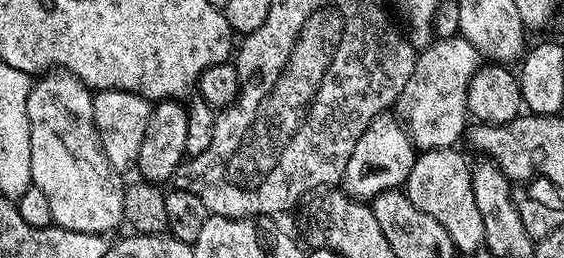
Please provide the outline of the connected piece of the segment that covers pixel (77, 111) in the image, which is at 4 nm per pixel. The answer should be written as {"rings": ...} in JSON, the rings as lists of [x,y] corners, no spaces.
{"rings":[[[52,72],[34,82],[28,99],[27,114],[31,120],[31,183],[45,191],[49,199],[52,222],[60,229],[69,231],[111,235],[111,232],[119,224],[122,226],[125,221],[125,185],[124,182],[119,182],[120,170],[111,164],[101,148],[99,133],[95,128],[95,102],[92,90],[68,73]]]}

